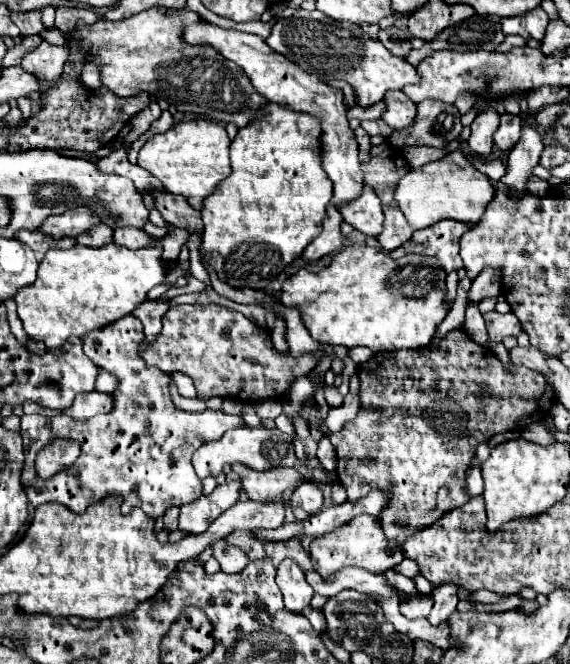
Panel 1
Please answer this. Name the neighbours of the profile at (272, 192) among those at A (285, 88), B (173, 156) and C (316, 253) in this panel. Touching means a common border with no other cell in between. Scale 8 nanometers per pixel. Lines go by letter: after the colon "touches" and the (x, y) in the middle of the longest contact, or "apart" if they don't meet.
A: touches (319, 139)
B: touches (227, 175)
C: touches (320, 230)

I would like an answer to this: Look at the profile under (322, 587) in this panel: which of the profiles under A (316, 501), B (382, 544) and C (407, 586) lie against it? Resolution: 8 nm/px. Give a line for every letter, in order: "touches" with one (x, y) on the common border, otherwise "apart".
A: apart
B: touches (344, 568)
C: touches (391, 584)

